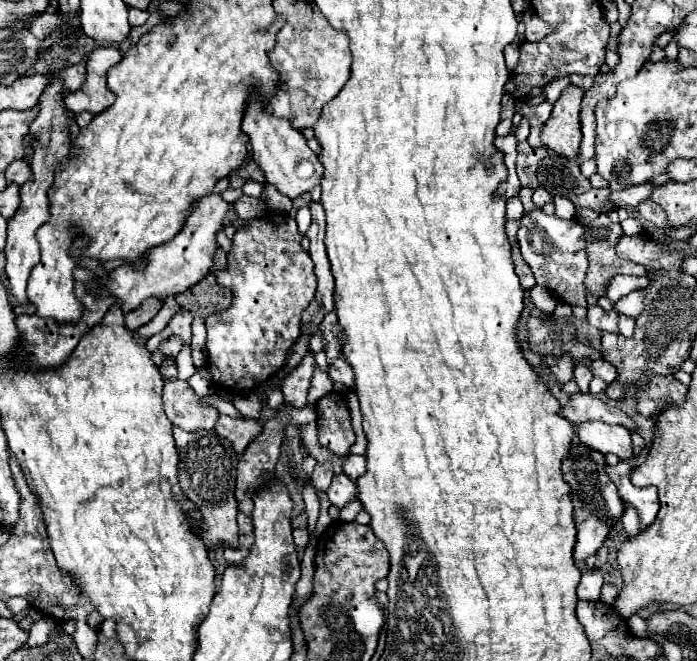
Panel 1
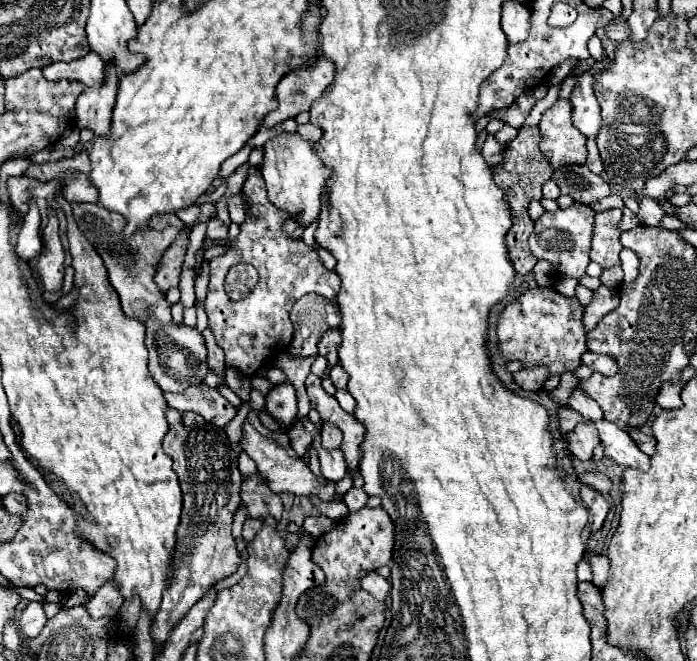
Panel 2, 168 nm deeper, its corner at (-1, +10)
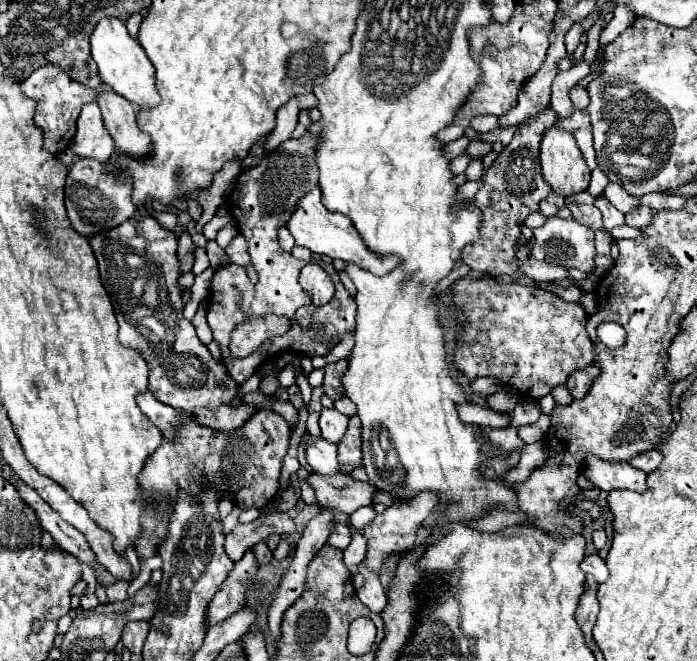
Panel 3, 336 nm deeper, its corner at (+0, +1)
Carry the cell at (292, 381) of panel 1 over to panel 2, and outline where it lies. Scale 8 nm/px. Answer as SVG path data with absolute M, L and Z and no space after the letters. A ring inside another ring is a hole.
M288 381L276 385L276 389L266 395L264 411L266 411L274 421L278 421L282 427L288 427L288 425L294 421L294 417L298 415L294 387L292 387Z

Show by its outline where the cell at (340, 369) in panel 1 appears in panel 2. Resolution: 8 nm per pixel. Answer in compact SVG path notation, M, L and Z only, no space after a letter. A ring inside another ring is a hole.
M336 365L332 371L330 371L330 379L334 383L334 387L338 391L344 391L346 389L346 383L348 383L348 373L344 369L340 369L340 365Z

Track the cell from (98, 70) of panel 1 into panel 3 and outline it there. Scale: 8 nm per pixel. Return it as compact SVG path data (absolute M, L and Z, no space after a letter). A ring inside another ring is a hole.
M95 102L83 106L77 120L77 132L71 140L71 150L81 158L95 158L101 164L105 164L115 152L115 142L105 128L101 108Z

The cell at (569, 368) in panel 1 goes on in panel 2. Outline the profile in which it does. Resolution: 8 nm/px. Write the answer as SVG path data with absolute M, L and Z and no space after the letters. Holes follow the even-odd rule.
M536 367L536 369L522 369L522 371L514 373L512 379L514 379L514 383L516 383L522 391L534 391L534 389L542 389L544 381L548 379L544 371L546 371L544 367L542 367L542 369L538 369L538 367Z

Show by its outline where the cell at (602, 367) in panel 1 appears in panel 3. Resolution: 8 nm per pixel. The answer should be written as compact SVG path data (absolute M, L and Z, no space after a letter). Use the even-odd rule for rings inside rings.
M597 366L575 370L575 374L571 374L571 378L567 380L567 388L569 388L571 396L583 398L587 394L587 390L593 386L593 382L599 378L599 374L601 374L601 370Z

